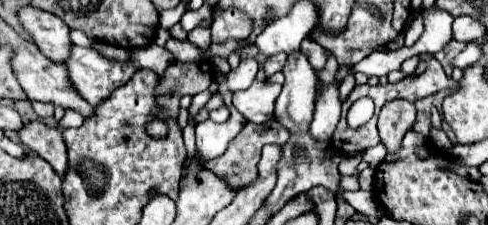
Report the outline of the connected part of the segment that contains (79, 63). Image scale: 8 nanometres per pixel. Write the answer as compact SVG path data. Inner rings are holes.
M72 46L64 62L72 90L88 104L96 106L110 96L112 90L122 86L138 70L136 64L120 64L106 60L92 48Z

